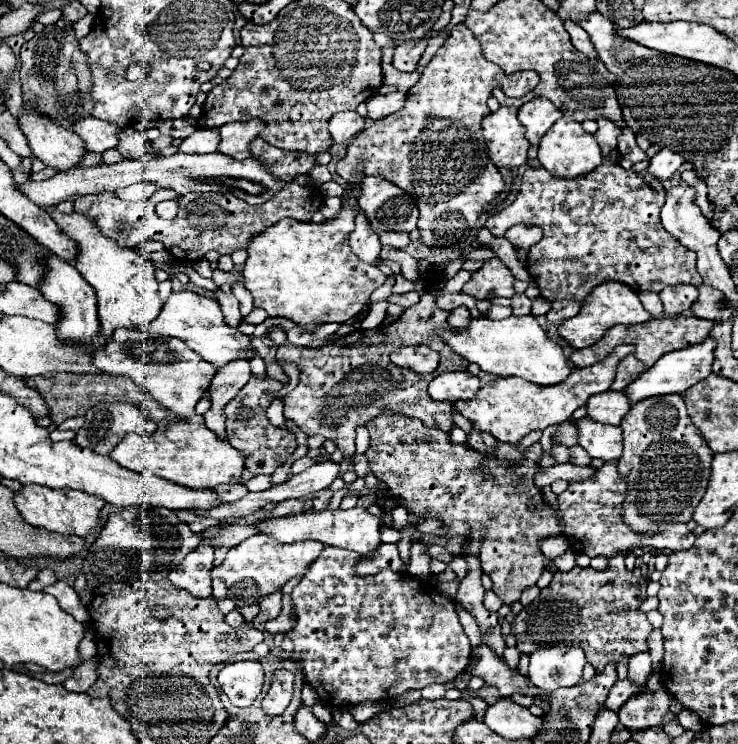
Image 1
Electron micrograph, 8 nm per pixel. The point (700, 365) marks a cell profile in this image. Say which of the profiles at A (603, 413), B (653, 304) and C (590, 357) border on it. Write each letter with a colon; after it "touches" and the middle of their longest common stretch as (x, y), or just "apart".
A: touches (628, 397)
B: apart
C: touches (680, 349)

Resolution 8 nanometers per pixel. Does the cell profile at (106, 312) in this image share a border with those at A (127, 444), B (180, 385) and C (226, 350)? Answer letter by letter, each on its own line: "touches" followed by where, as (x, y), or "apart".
A: apart
B: touches (124, 328)
C: touches (156, 317)

